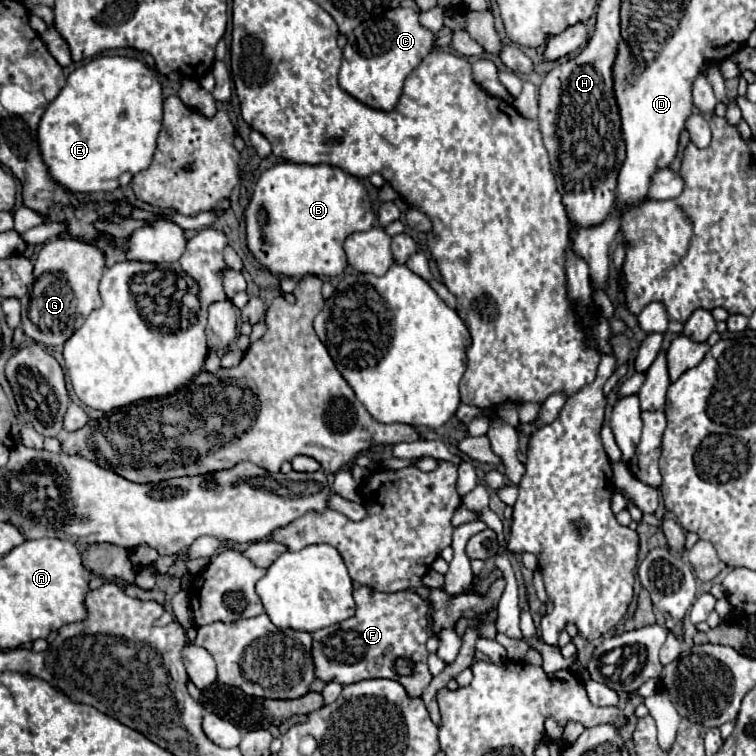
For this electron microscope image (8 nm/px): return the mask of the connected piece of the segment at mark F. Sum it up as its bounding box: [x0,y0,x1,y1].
[312,586,432,698]

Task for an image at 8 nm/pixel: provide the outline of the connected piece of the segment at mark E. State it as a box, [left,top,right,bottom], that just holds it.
[38,56,162,192]

